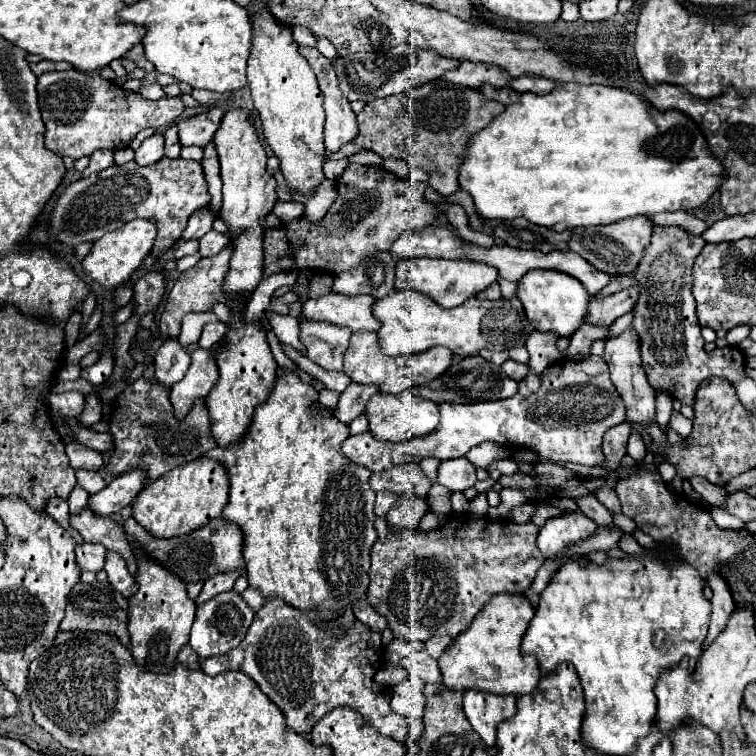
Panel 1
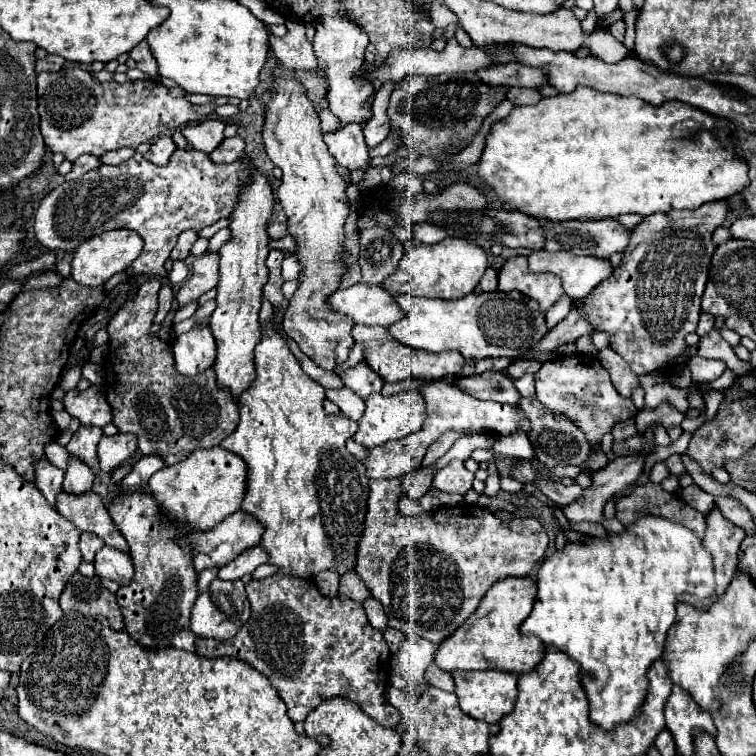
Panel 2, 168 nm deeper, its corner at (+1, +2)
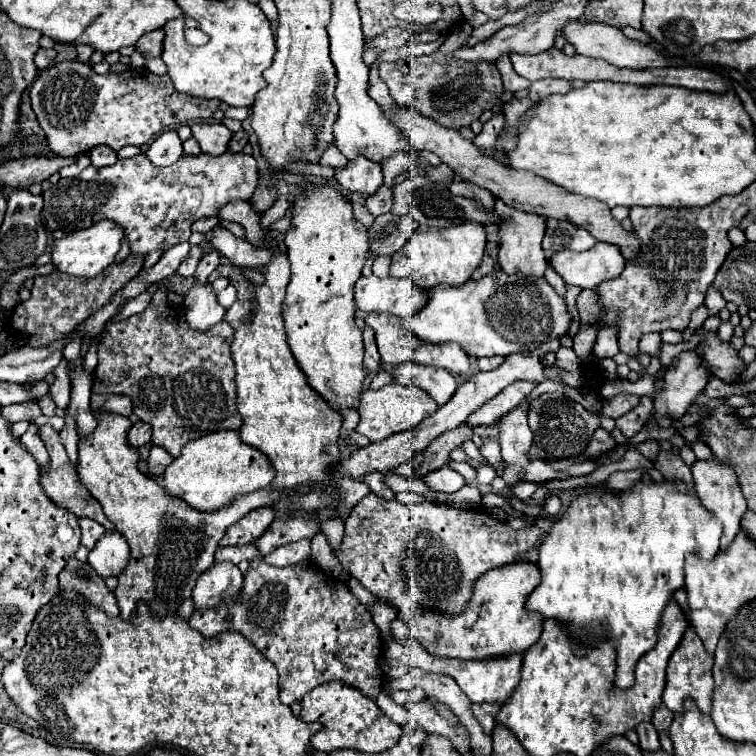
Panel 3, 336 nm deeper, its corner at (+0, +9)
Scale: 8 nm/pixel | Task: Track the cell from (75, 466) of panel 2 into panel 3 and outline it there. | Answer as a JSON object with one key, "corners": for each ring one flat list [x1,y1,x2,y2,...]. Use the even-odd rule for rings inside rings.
{"corners":[[73,417,65,419,65,427,61,429,59,437,61,437,61,443,63,443,67,455,69,455,69,461,77,467,77,445,79,445,79,437,77,437,77,429,75,429]]}

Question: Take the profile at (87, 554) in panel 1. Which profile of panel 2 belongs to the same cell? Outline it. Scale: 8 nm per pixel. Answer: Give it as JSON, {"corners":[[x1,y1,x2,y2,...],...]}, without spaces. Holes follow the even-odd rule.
{"corners":[[84,532,82,538,80,538,80,552,82,552,84,562,92,562,92,560,94,560,94,554,96,554,102,546,104,546,104,542,102,542,96,534]]}

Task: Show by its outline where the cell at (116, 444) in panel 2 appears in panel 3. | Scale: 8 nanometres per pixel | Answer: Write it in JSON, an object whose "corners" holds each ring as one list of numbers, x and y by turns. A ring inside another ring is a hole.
{"corners":[[145,421,133,423,131,431,127,433,127,441,129,441,135,449,141,447,141,445,145,445,145,443,149,443,149,441,151,441,151,427,149,427,149,423,145,423]]}

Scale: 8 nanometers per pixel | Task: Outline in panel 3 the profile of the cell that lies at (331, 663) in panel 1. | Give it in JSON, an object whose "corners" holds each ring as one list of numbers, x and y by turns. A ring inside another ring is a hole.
{"corners":[[253,559,249,573,245,575,245,587,241,599,233,605,219,605,209,611,195,611,189,625,211,639,225,631,237,631,245,635,279,671,279,697,283,705,293,705,301,701,313,687,327,681,341,681,351,687,361,689,363,695,377,701,385,685,385,675,381,669,383,641,377,625,369,615,369,607,359,603,359,599,349,591,349,587,325,575,315,567,313,561,303,561,291,567,273,567,263,559]]}

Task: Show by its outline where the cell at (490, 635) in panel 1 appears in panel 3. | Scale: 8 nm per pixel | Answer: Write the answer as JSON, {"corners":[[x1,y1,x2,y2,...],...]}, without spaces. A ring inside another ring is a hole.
{"corners":[[519,561,493,571,487,571,477,579,473,587,473,599,461,615,439,615,433,611,417,611,411,627,413,639,417,639,435,657,455,659,489,659,501,655,523,655,543,631,543,617,529,613,525,601,529,593,539,585,539,569,535,563]]}

